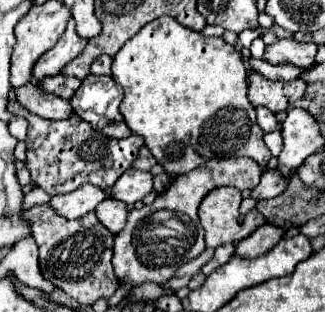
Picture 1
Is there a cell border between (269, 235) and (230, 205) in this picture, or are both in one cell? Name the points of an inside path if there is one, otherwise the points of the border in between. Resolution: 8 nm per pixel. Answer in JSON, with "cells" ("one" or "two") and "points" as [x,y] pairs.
{"cells":"two","points":[[235,245],[267,223]]}

